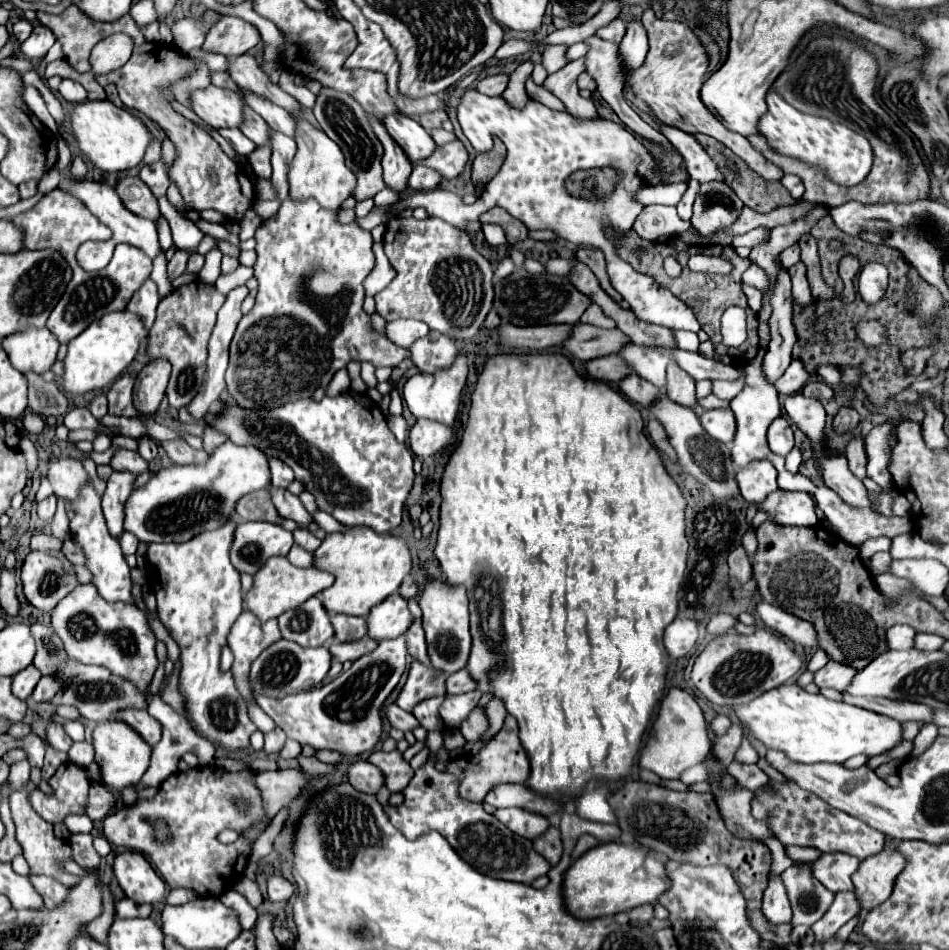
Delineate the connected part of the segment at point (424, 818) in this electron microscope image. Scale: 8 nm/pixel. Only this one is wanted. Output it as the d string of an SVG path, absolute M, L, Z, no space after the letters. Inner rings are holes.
M429 760L421 770L417 770L403 794L405 802L399 808L385 806L385 812L393 826L397 826L397 830L401 830L407 838L417 838L419 834L437 830L459 856L469 858L479 872L493 878L531 884L531 880L549 874L551 864L533 850L531 840L507 830L495 816L487 814L481 804L461 800L457 794L457 780L451 778L451 774L439 772L435 762ZM471 848L475 848L475 854L469 854Z

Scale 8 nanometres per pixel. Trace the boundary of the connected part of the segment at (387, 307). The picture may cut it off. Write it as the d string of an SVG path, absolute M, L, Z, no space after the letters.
M393 216L385 224L383 246L385 246L385 254L389 258L391 266L395 268L397 276L385 290L375 294L377 314L381 314L387 322L397 320L397 318L421 320L431 330L437 330L445 336L453 336L455 340L467 340L479 332L485 316L493 308L493 284L491 284L493 270L491 270L491 262L485 260L475 250L473 242L465 234L465 230L455 228L455 226L447 224L445 220L433 218L433 216L429 216L425 220L417 220L413 216L411 218Z

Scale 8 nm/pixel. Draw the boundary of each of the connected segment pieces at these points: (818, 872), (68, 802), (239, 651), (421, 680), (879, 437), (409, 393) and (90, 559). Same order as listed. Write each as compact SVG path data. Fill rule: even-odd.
M843 852L821 854L813 862L813 876L831 892L851 892L853 880L851 876L857 872L861 860Z
M65 762L49 780L53 794L46 795L39 788L29 794L33 810L52 823L63 823L71 812L81 812L89 794L89 778L83 768Z
M243 610L239 614L239 618L235 620L235 624L231 626L231 632L227 636L227 644L235 656L231 670L233 670L237 688L245 700L253 700L253 694L251 694L251 688L247 682L251 662L267 646L271 646L277 640L281 640L281 630L279 630L277 620L261 622L249 610Z
M413 660L409 678L397 698L397 706L411 712L415 704L419 704L423 698L445 694L445 678L447 676L443 672Z
M883 424L873 428L865 438L865 452L867 452L867 476L881 486L883 490L893 486L893 478L887 470L891 452L887 448L887 440L891 434L893 424Z
M457 356L457 362L453 362L453 366L449 370L441 370L437 374L415 374L413 378L407 380L405 388L403 388L403 400L407 402L411 414L421 420L433 420L433 422L441 422L445 426L453 426L457 412L459 412L459 404L461 404L461 390L465 386L467 380L467 358L465 356Z
M91 482L83 484L79 490L79 498L71 502L69 508L71 514L71 536L79 546L83 548L83 554L87 558L87 568L93 574L93 586L107 602L133 602L131 598L131 578L129 578L129 566L125 562L125 556L121 554L119 542L109 534L105 526L105 518L101 512L101 494L97 494L95 486Z

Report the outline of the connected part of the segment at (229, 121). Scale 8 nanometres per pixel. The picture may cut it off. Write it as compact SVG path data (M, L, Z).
M211 84L205 90L193 92L191 104L193 104L193 112L217 130L219 128L241 128L243 124L245 102L233 90L217 88Z

